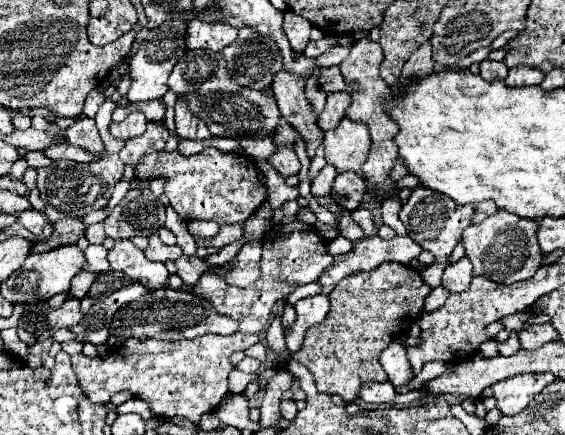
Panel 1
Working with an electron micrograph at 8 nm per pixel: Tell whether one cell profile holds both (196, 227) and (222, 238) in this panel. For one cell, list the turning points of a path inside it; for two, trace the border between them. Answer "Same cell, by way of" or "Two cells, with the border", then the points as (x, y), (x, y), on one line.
Two cells, with the border (195, 237), (211, 239), (220, 232), (221, 226)

